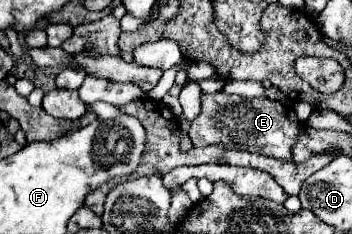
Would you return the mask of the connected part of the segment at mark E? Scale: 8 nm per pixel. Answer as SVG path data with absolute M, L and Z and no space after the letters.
M219 91L201 97L201 113L197 119L193 119L189 137L195 147L205 147L213 143L225 147L233 145L235 149L291 161L293 159L291 149L293 143L297 143L297 135L301 133L301 127L303 123L297 119L295 111L279 101L271 101L271 99L245 101L239 95L227 95Z

